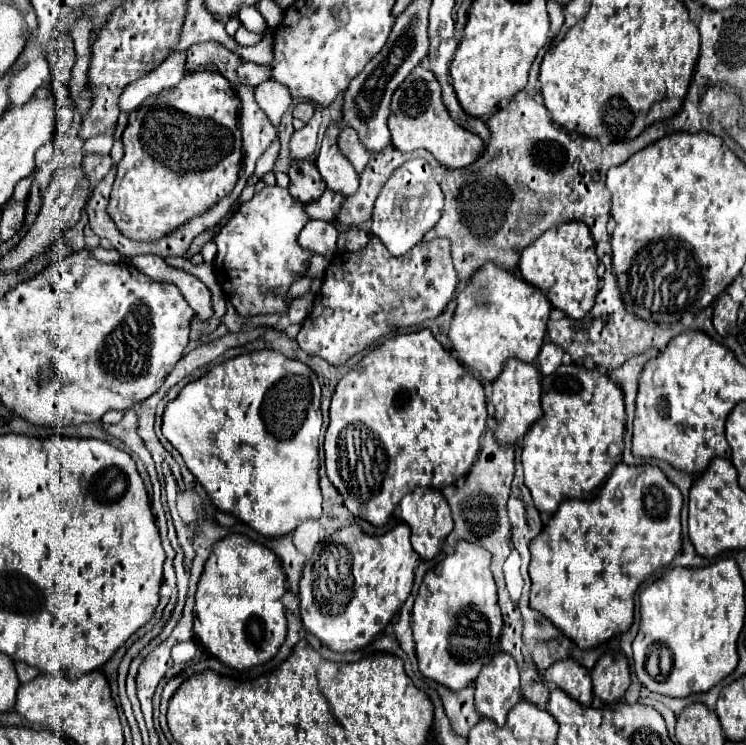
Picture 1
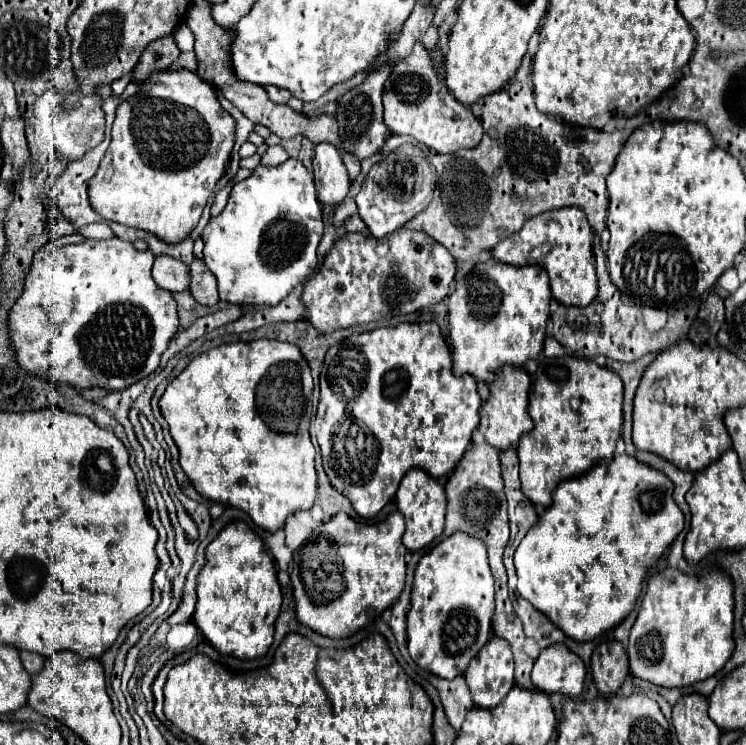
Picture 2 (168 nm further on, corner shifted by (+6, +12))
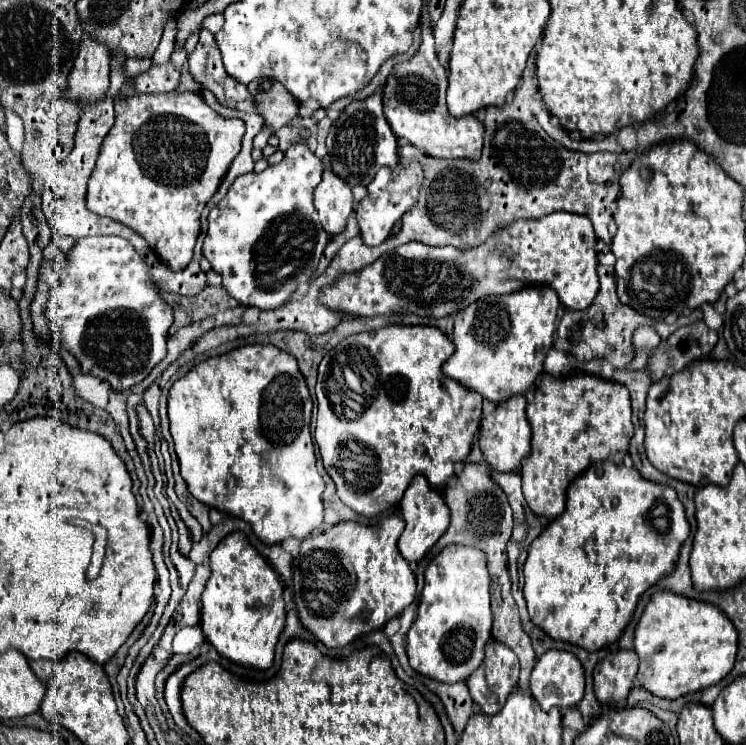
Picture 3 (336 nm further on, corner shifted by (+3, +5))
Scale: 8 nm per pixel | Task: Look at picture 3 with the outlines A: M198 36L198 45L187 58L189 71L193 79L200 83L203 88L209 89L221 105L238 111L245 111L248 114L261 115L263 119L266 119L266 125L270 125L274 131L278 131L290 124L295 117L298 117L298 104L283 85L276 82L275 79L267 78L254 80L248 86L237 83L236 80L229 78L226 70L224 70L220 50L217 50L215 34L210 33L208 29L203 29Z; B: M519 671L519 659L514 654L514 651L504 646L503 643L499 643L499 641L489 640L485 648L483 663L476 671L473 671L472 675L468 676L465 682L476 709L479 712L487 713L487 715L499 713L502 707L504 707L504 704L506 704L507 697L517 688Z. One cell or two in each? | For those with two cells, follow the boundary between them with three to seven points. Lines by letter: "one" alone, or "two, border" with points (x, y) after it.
A: two, border (248, 86), (247, 88), (261, 114)
B: one

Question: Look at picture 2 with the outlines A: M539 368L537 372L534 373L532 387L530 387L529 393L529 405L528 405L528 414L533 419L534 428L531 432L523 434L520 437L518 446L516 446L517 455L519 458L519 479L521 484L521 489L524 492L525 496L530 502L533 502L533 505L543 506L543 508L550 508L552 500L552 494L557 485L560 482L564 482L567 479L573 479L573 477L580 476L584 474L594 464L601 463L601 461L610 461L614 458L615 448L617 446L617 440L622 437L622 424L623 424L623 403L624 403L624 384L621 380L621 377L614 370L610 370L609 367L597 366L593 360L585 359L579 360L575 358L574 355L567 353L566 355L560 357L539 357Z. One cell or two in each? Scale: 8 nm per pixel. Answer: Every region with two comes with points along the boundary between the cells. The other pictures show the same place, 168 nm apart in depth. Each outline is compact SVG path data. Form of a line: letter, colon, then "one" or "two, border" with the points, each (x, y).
A: one

